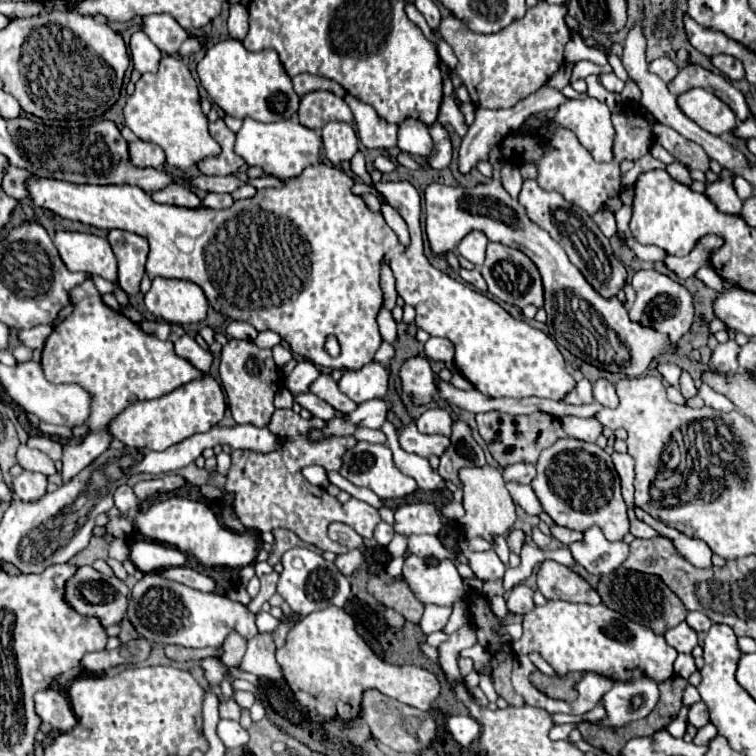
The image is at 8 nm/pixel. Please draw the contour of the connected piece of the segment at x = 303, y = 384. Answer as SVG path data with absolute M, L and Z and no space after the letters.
M301 360L291 374L287 374L285 378L285 388L295 396L301 392L309 392L309 384L313 384L313 380L317 380L321 372L307 360Z

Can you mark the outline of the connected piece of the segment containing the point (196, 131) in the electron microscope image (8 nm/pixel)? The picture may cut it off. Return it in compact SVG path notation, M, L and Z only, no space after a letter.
M163 56L157 74L143 74L135 84L133 96L125 104L125 124L145 142L159 144L167 154L167 164L187 172L209 156L221 152L219 144L207 130L207 118L199 106L197 82L189 68L175 56Z

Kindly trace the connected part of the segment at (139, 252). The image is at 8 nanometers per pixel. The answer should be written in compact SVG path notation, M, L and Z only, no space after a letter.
M109 230L107 240L119 262L119 286L129 296L137 294L139 282L145 274L145 260L149 252L147 240L125 230Z

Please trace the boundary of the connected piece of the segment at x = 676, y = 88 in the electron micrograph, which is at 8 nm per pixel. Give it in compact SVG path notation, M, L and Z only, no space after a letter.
M689 64L668 84L668 89L675 96L679 96L691 88L705 88L705 90L713 92L735 112L735 116L739 120L745 120L749 116L749 108L745 104L743 94L737 88L733 88L733 84L727 82L721 74L715 74L697 64Z

